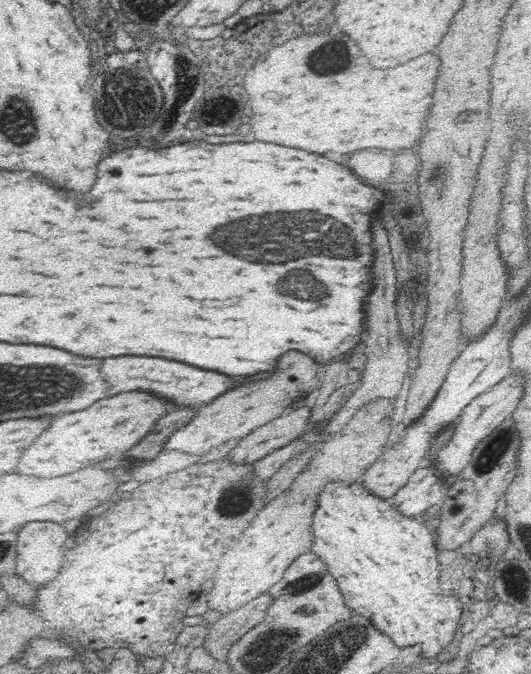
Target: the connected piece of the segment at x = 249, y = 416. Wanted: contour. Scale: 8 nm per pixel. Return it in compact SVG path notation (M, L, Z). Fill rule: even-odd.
M288 352L286 356L282 356L276 374L270 380L246 384L238 390L226 392L212 404L204 406L202 410L196 412L196 416L188 424L174 430L172 436L168 436L164 440L162 450L178 450L184 454L198 456L226 440L242 439L250 435L259 426L285 414L292 400L299 399L302 392L304 395L314 395L316 390L312 390L312 388L316 388L316 384L318 384L316 370L318 370L316 364L308 356L302 356L300 352ZM308 390L312 390L312 392L308 392Z

